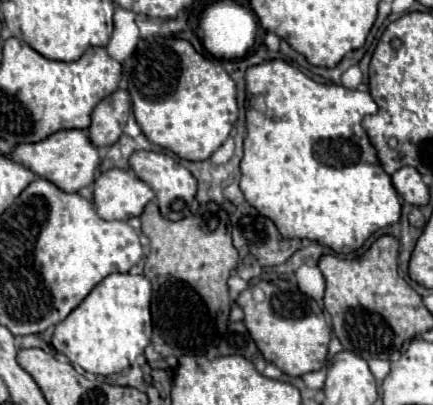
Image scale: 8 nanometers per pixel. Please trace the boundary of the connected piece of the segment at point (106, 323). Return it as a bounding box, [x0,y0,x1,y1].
[51,274,151,376]

